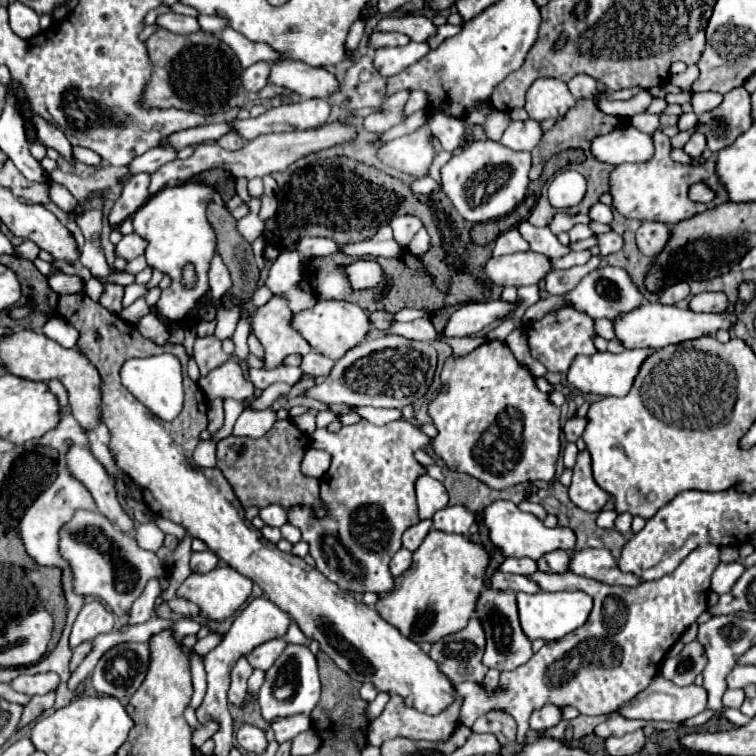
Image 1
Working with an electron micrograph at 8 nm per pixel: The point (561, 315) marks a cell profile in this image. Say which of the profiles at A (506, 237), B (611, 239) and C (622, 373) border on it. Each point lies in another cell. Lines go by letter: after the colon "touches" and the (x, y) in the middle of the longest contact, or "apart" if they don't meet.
A: apart
B: apart
C: touches (574, 359)

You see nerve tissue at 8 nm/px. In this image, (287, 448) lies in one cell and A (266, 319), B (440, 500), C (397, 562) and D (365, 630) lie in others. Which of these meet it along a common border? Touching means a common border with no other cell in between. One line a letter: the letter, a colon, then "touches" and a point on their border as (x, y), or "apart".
A: apart
B: apart
C: apart
D: touches (231, 486)

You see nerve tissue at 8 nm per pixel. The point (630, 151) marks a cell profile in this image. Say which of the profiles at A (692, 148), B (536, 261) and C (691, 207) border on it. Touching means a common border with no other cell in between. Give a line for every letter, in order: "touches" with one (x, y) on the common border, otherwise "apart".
A: apart
B: apart
C: touches (642, 161)

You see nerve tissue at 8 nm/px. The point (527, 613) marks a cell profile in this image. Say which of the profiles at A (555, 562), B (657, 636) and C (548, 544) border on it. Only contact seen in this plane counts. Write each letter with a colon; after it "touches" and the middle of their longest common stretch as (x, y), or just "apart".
A: apart
B: touches (585, 620)
C: apart

